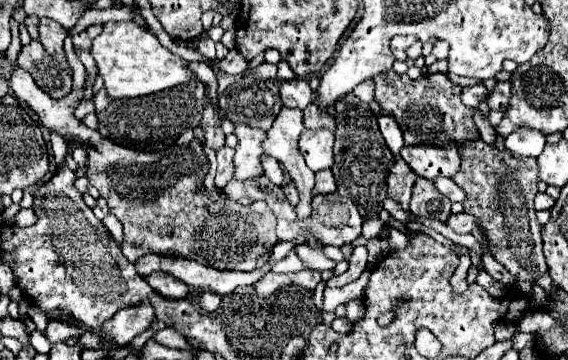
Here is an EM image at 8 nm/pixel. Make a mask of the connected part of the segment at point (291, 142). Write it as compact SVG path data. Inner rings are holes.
M282 107L282 111L274 119L274 123L268 129L268 135L262 143L264 153L278 159L278 163L292 177L292 181L296 183L296 187L300 191L300 203L296 205L298 219L304 219L310 215L310 201L312 201L310 191L314 187L314 171L310 171L306 167L304 157L298 151L298 137L302 133L302 129L304 129L302 111Z

